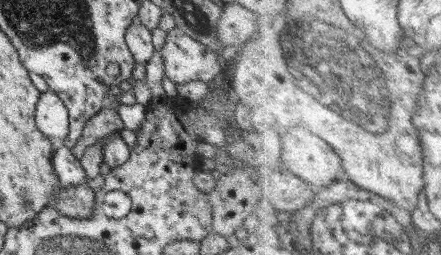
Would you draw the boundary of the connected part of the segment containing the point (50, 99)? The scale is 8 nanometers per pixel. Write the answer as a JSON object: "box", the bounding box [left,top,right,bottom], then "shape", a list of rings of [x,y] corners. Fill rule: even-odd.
{"box":[35,92,69,139],"shape":[[[53,92],[40,93],[36,104],[35,122],[47,139],[65,139],[69,132],[68,108]]]}

